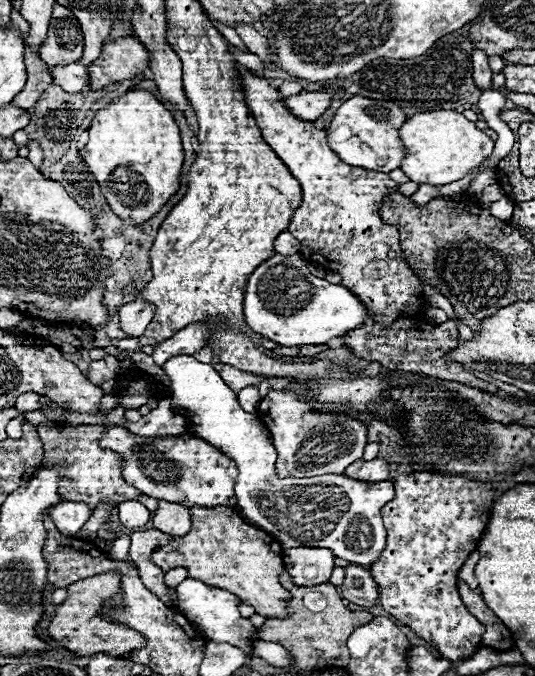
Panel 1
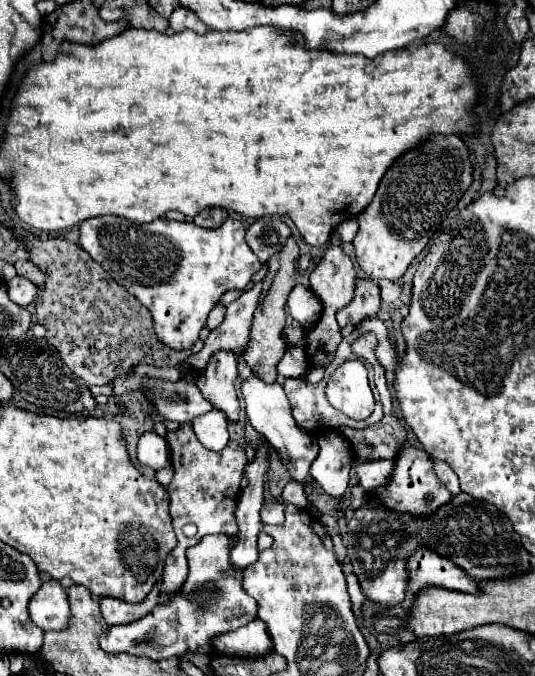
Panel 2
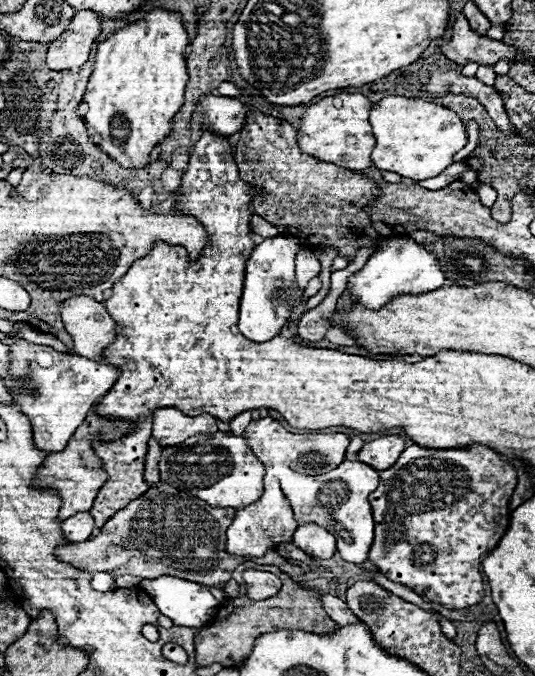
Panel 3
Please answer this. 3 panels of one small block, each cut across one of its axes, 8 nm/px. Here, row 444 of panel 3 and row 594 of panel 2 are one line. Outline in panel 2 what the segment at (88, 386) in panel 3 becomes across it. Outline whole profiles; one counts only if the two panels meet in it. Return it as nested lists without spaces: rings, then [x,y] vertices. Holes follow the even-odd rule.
[[[56,580],[42,584],[42,588],[30,600],[28,612],[30,620],[44,632],[68,628],[70,606],[66,590]]]

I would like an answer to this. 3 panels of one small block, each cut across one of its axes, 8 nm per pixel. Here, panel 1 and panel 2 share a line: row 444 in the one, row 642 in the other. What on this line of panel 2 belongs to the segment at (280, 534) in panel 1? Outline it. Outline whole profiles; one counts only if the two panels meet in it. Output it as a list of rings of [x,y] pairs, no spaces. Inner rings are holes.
[[[256,618],[252,620],[252,624],[240,626],[236,632],[228,632],[224,636],[216,636],[212,640],[214,650],[220,654],[228,654],[228,656],[266,656],[272,652],[274,644],[272,638],[268,636],[266,626]]]

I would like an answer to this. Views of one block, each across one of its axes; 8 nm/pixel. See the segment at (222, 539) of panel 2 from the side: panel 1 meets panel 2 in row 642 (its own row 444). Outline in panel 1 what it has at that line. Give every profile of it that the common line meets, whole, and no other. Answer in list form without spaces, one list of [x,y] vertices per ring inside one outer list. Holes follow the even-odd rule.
[[[110,426],[100,438],[100,446],[120,452],[124,456],[124,478],[132,486],[178,486],[178,500],[192,506],[236,506],[236,464],[222,454],[216,446],[186,436],[164,436],[164,438],[144,438],[128,432],[120,426]]]

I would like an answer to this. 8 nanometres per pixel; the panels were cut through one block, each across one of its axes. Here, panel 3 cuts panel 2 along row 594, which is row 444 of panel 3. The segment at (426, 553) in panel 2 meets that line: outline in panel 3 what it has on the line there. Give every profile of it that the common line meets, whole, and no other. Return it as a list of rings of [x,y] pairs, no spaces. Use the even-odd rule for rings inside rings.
[[[412,444],[396,464],[380,472],[380,486],[370,494],[370,504],[376,520],[374,544],[368,560],[392,582],[402,584],[416,594],[424,594],[430,602],[442,604],[448,610],[462,610],[482,600],[482,558],[496,548],[510,524],[508,500],[516,488],[516,468],[502,456],[484,446],[434,450]]]

